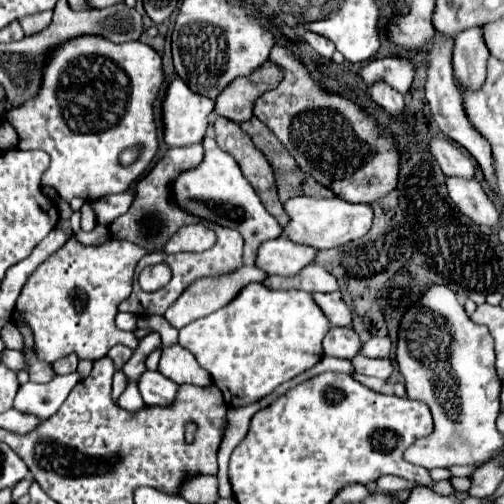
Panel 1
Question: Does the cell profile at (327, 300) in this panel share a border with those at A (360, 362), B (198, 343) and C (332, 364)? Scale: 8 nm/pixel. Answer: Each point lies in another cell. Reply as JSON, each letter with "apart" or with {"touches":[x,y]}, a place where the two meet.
{"A":"apart","B":{"touches":[320,309]},"C":"apart"}

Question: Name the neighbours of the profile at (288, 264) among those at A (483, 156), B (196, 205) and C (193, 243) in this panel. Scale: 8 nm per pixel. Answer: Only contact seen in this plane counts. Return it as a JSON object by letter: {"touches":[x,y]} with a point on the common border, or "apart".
{"A":"apart","B":{"touches":[261,243]},"C":"apart"}

